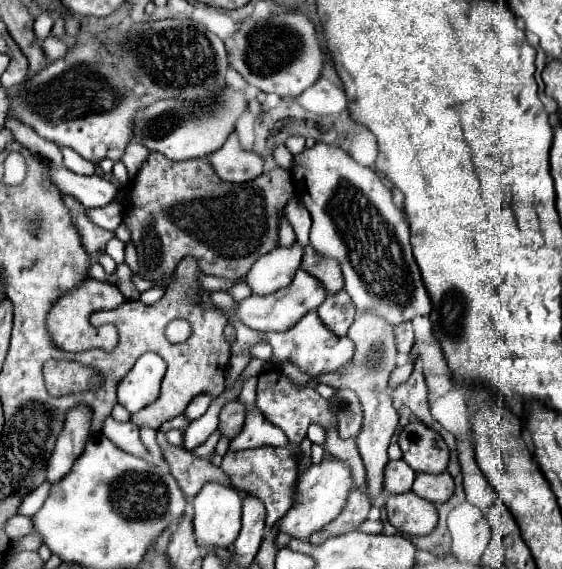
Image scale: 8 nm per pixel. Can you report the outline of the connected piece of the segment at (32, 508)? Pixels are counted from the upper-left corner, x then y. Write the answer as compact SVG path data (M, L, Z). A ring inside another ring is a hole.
M44 482L42 486L38 486L36 490L32 490L24 500L22 500L22 506L20 506L20 514L24 514L24 516L34 516L40 508L42 508L42 504L44 504L44 500L48 498L48 492L50 492L50 482Z

